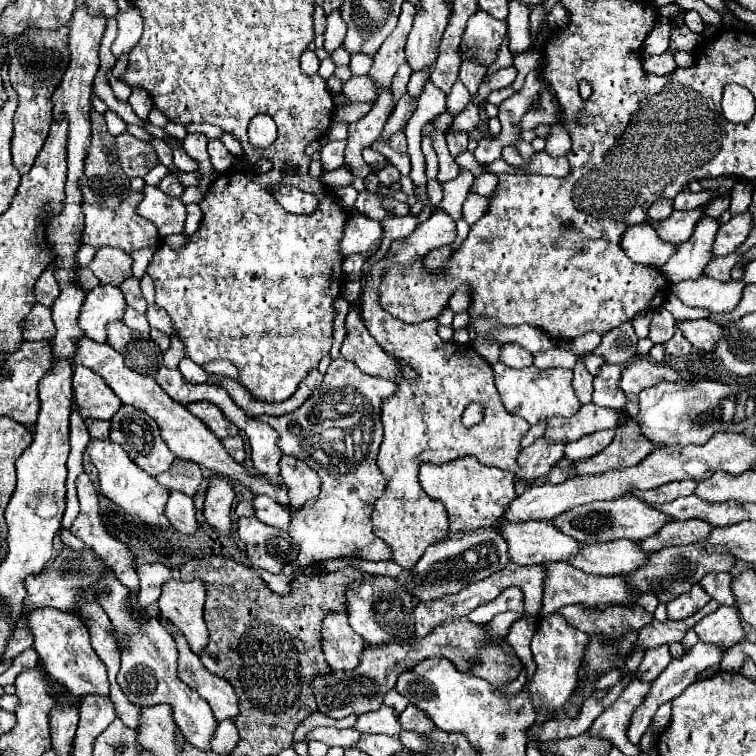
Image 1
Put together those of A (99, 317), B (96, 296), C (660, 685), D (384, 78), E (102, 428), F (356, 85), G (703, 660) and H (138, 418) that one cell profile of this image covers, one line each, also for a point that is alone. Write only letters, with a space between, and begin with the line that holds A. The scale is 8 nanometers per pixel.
A B
C G
D
E
F
H

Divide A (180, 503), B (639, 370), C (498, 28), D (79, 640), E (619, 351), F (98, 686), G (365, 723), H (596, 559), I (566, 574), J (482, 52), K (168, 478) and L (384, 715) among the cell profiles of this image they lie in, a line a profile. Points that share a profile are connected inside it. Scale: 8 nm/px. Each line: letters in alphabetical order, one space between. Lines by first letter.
A
B
C J
D F
E
G L
H
I
K

